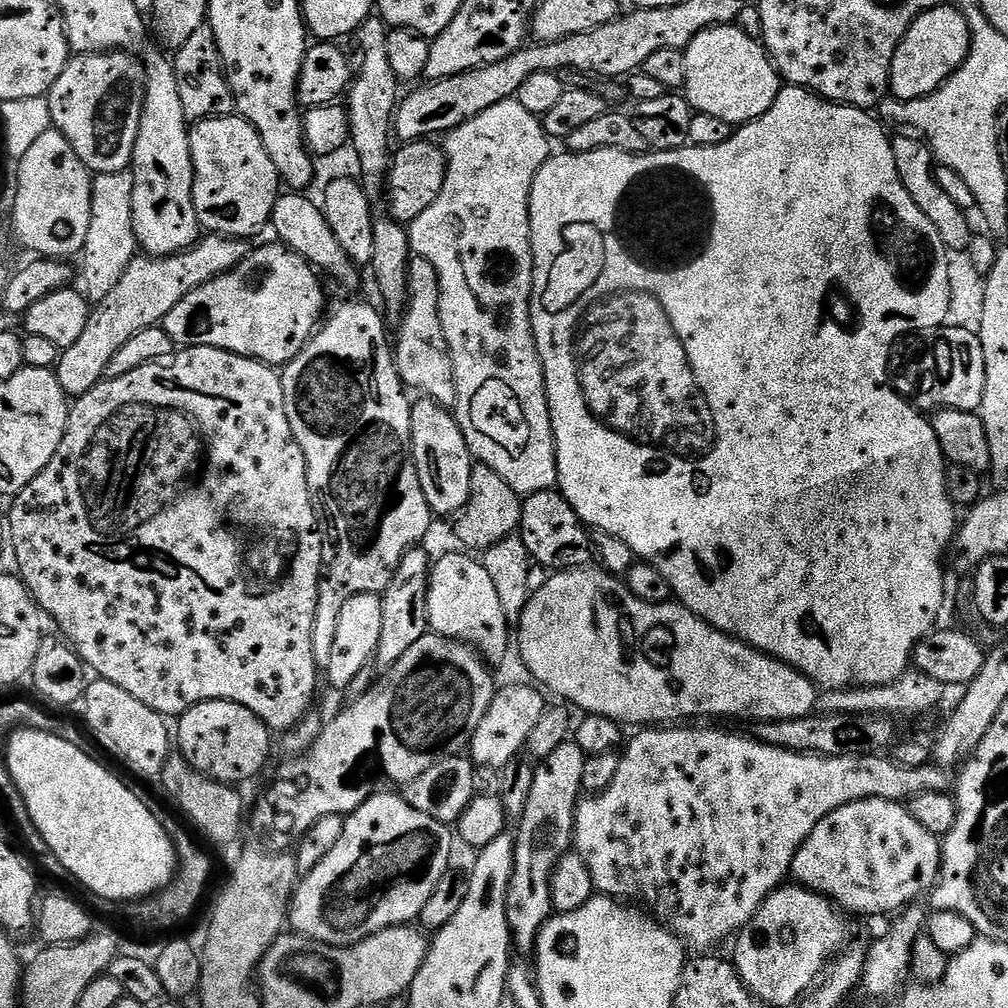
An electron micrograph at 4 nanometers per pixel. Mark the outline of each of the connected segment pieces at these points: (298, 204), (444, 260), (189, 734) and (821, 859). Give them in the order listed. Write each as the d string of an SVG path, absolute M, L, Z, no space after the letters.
M288 190L277 196L272 211L270 228L276 231L275 239L279 243L291 248L302 259L308 261L313 269L321 270L320 268L325 268L338 283L345 284L348 288L355 286L358 265L348 257L346 250L342 250L342 246L338 246L338 238L334 238L334 230L326 222L323 207L317 201L315 204L308 197L308 194Z
M515 98L503 100L490 110L482 110L474 118L470 118L461 128L454 128L447 133L442 147L444 155L448 157L448 173L444 179L442 190L418 218L407 225L408 241L412 243L413 253L430 262L434 270L438 270L438 282L440 283L440 317L442 318L442 330L446 334L448 349L452 355L452 369L456 379L456 406L454 415L460 424L462 434L468 443L468 449L479 463L493 468L501 478L512 487L521 498L541 492L553 490L556 483L556 439L552 433L550 422L550 410L546 398L546 386L544 385L544 367L540 361L540 355L534 342L532 333L532 319L530 318L530 306L532 305L532 279L534 278L534 254L532 253L532 235L530 234L530 190L534 186L534 178L538 170L547 162L550 149L550 137L544 130L541 117L535 116L526 110Z
M207 700L201 704L195 704L191 710L179 717L174 728L174 740L178 745L179 755L191 768L207 776L209 780L219 780L221 784L239 785L239 780L248 780L256 776L264 768L268 760L268 751L272 748L273 737L270 729L262 723L257 716L246 706L238 706L229 700Z
M855 800L846 806L838 806L838 810L834 810L830 814L826 814L826 818L822 818L822 822L818 822L818 826L814 826L814 830L810 830L810 838L806 838L806 842L802 842L802 846L798 850L798 854L794 854L794 862L790 873L791 879L799 884L802 888L808 888L811 892L817 892L828 897L837 908L845 913L853 912L856 916L884 916L887 912L896 914L905 906L911 905L920 895L931 893L932 888L936 884L936 879L940 877L940 849L941 841L934 834L930 834L930 830L926 830L926 826L921 826L918 818L914 818L909 814L907 807L903 803L894 800Z

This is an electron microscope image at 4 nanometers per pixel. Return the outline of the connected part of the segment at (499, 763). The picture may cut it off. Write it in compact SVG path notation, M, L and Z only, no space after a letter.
M532 684L500 688L493 696L486 714L482 714L478 730L474 730L472 735L470 759L473 765L481 769L484 767L503 770L506 765L513 763L519 757L516 755L525 751L530 730L534 730L534 726L538 726L538 718L542 718L546 707L543 695L545 696L545 693Z

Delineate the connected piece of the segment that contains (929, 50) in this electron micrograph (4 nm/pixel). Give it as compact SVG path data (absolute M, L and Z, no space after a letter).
M959 7L931 8L915 20L906 30L898 50L894 50L894 62L890 70L890 92L895 99L913 100L929 96L947 82L966 62L972 48L972 31Z

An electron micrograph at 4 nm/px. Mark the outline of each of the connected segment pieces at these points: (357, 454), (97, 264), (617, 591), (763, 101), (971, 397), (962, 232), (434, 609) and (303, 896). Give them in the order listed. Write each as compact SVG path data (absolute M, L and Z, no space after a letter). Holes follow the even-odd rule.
M336 300L327 305L326 315L323 317L319 328L313 332L309 340L304 344L296 357L283 365L280 381L282 382L282 394L286 402L286 418L290 418L290 430L294 430L294 438L298 446L302 446L302 454L306 454L306 474L308 475L308 489L312 505L316 511L316 518L320 525L322 538L322 566L320 567L320 585L318 586L318 610L314 614L314 658L317 669L327 669L330 662L330 646L334 646L334 630L338 626L338 614L342 606L350 598L358 594L383 594L388 589L402 558L409 548L417 547L420 540L428 532L428 527L434 521L434 513L426 502L426 494L422 494L422 482L418 482L418 470L414 466L412 457L412 435L410 434L410 414L412 413L413 401L408 400L409 393L406 391L400 375L396 369L396 357L393 345L390 343L390 332L384 329L385 317L381 309L364 300Z
M131 171L115 172L114 174L106 174L105 172L93 175L92 178L92 205L90 206L90 230L86 234L86 242L84 243L84 251L79 257L80 272L78 268L78 276L84 279L82 291L89 301L95 302L106 298L106 294L110 294L110 290L114 290L114 286L118 286L118 278L122 278L122 274L126 274L126 266L130 266L130 262L137 255L138 245L136 235L134 234L134 210L132 209L132 199L134 198L134 178Z
M589 566L587 568L566 568L556 570L549 575L547 582L531 593L528 597L528 604L524 612L520 615L518 625L520 639L518 645L522 658L526 660L533 677L549 693L557 692L569 705L577 704L581 708L581 713L593 716L605 716L615 720L621 726L627 724L640 724L636 726L668 726L673 722L688 722L691 716L737 716L740 720L752 720L751 722L763 722L766 720L793 720L803 716L811 716L817 711L816 700L818 695L817 685L808 676L792 668L782 660L769 656L766 652L759 652L752 648L743 640L737 640L735 636L729 636L726 632L719 632L712 624L707 624L700 616L695 616L693 612L684 607L679 602L669 602L666 604L651 604L642 602L631 592L627 583L623 579L617 578L610 572L605 572L603 567Z
M732 24L708 28L683 49L686 82L683 95L696 112L714 114L733 126L758 120L776 100L782 81L767 48L755 35ZM756 39L756 40L755 40Z
M940 328L940 344L936 344L936 368L932 376L924 380L924 396L916 407L925 414L935 414L941 408L953 408L963 412L979 413L986 383L986 365L982 342L971 328Z
M898 134L892 136L892 149L894 150L894 162L898 166L898 178L902 186L906 186L910 198L918 202L918 210L922 210L922 214L926 214L926 218L934 222L938 234L942 234L944 245L953 253L963 253L974 235L972 224L968 221L971 220L969 213L957 206L950 198L950 194L946 194L946 190L942 190L942 186L936 181L932 149L919 135L908 135L912 136L898 136Z
M464 550L459 551L435 557L432 570L428 573L428 626L437 636L449 636L451 640L471 644L489 665L496 666L510 645L510 625L502 610L502 601L498 598L498 589L490 574L486 574L486 566L477 557L476 560L472 557L475 555Z
M372 795L362 807L356 809L355 812L351 813L345 819L342 838L338 838L334 850L330 850L330 854L326 854L326 858L322 858L322 862L318 862L318 866L314 866L314 870L307 872L303 879L297 883L296 890L292 893L292 902L290 905L291 931L311 940L322 942L323 944L347 948L387 928L411 925L419 917L422 906L426 906L426 902L430 902L430 898L436 893L436 887L442 878L442 874L446 874L450 870L451 864L448 863L452 860L452 836L454 840L454 832L449 825L430 818L430 814L422 814L422 810L414 810L414 806L410 806L403 795Z

